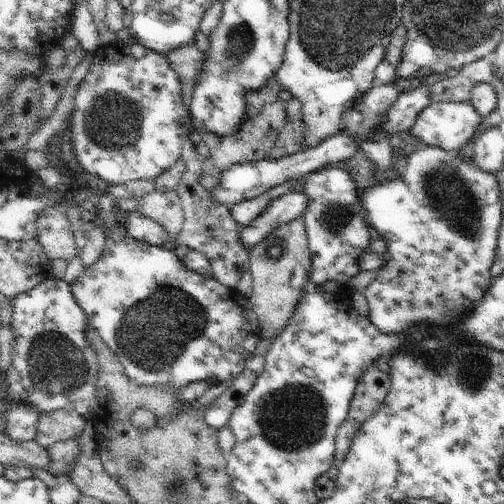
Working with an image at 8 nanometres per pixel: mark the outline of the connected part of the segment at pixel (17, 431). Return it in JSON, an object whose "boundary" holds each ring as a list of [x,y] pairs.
{"boundary":[[[20,402],[6,411],[6,427],[2,431],[8,438],[18,442],[34,441],[37,435],[38,410]]]}

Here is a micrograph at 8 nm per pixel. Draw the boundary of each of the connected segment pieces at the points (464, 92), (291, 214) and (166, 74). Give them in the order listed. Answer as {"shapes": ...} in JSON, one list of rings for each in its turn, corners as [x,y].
{"shapes":[[[[494,53],[475,60],[466,66],[449,73],[430,88],[430,100],[434,102],[468,102],[472,88],[484,84],[492,78]]],[[[304,191],[282,194],[262,210],[258,218],[252,220],[250,226],[242,226],[238,230],[240,242],[246,250],[251,251],[260,240],[264,240],[278,225],[298,216],[303,216],[308,208],[308,196]]],[[[119,43],[102,45],[93,53],[90,68],[74,96],[69,133],[81,168],[99,176],[103,187],[136,179],[155,181],[162,172],[175,169],[180,164],[186,136],[192,130],[190,109],[182,102],[182,84],[165,55],[142,48],[140,58],[136,58]]]]}

